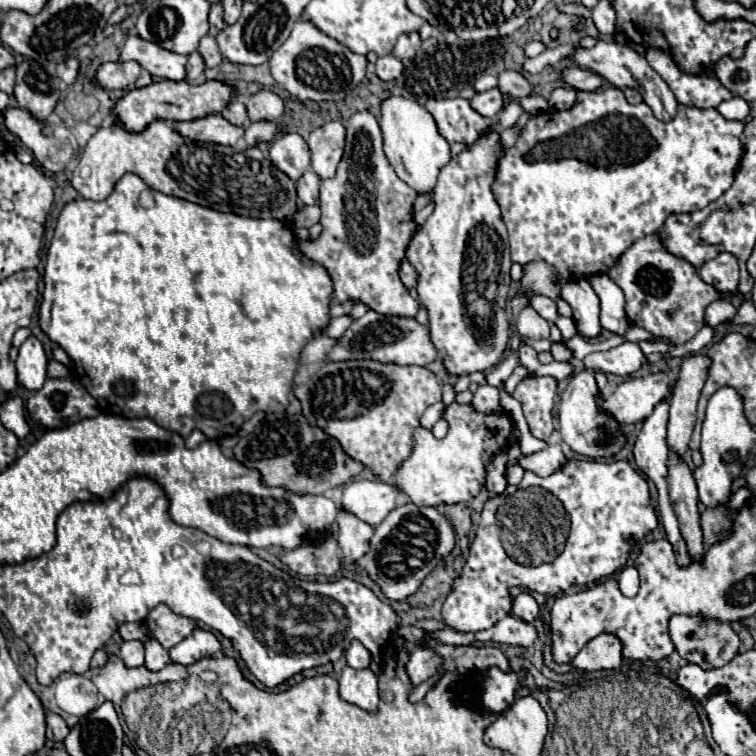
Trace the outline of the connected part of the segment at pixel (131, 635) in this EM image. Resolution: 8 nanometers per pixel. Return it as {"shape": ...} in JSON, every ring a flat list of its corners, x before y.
{"shape":[[122,623,118,627,118,633,122,637,122,641,130,641,130,639,138,639,138,641,146,641,150,635,148,635,148,629,144,623]]}

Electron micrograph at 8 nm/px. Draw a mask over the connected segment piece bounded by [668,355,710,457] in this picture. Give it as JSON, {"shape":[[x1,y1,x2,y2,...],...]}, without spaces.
{"shape":[[690,355,680,365,680,373,672,389,668,419,668,449,678,457,682,457,688,449,696,421,696,401,708,379,708,369,708,355]]}

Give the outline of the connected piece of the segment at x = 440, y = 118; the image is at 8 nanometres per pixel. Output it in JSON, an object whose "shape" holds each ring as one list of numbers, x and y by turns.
{"shape":[[430,99,426,103,426,109,436,119,438,131,448,143,458,141,468,145,476,141,476,135,480,135,480,131,494,127,494,121,476,113,466,99]]}

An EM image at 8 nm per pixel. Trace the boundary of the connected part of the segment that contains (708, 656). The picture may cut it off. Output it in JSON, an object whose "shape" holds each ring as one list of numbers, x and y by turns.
{"shape":[[674,615,670,619,670,637,672,637,680,657,684,657,688,663,694,663,702,669,724,667,738,655,738,647,740,647,740,637,732,629,732,625,704,621,704,619,686,617,686,615]]}

